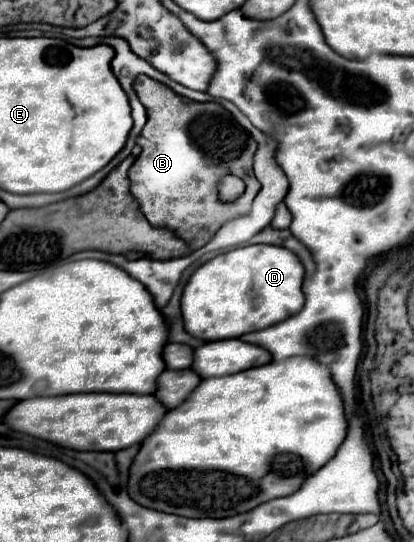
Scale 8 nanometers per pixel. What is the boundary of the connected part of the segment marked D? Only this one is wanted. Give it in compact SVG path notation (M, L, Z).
M255 244L255 246L243 246L235 248L231 252L219 254L199 266L189 282L183 288L181 296L181 314L185 330L203 342L211 340L227 340L227 338L239 338L247 332L263 330L271 324L277 324L279 320L285 320L293 314L297 314L305 304L305 294L301 290L303 286L303 264L299 258L281 246L269 246L269 244Z

